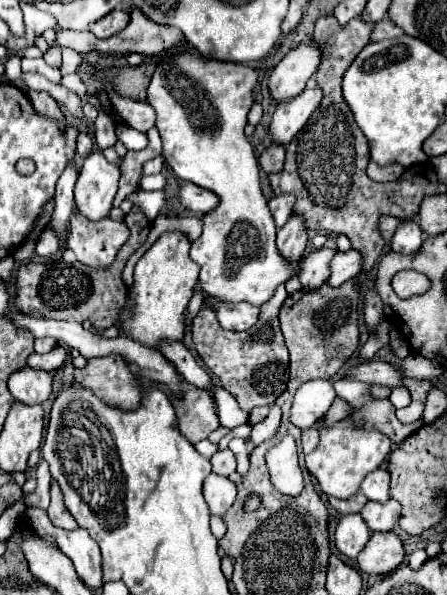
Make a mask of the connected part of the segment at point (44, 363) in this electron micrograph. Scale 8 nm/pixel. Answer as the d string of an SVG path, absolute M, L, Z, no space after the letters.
M55 347L53 351L45 353L45 355L39 355L39 353L33 353L29 357L29 367L31 369L45 369L45 371L53 371L55 367L61 367L63 361L65 361L65 349L63 347Z

